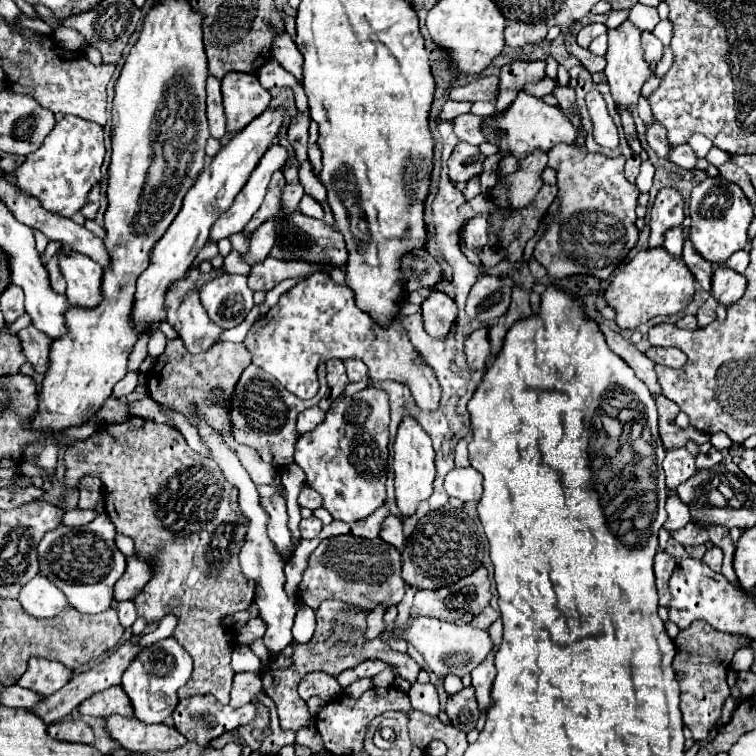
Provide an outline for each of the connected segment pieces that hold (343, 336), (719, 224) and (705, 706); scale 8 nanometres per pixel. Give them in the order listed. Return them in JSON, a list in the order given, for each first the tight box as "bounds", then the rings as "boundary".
[{"bounds":[244,270,442,412],"boundary":[[[326,270],[306,274],[304,280],[284,292],[278,304],[250,328],[244,346],[252,354],[256,366],[278,378],[280,384],[302,400],[316,396],[316,368],[332,358],[362,360],[370,368],[374,382],[396,380],[406,384],[420,410],[434,412],[442,398],[442,388],[438,386],[434,370],[428,364],[422,364],[402,322],[394,318],[390,326],[378,326],[370,314],[356,306],[354,292],[348,286],[336,284]]]},{"bounds":[690,176,754,266],"boundary":[[[718,176],[718,178],[706,178],[700,186],[692,190],[690,218],[692,218],[690,240],[696,252],[702,258],[720,266],[730,254],[742,250],[748,244],[748,226],[754,218],[754,212],[742,188]]]},{"bounds":[672,622,746,740],"boundary":[[[694,622],[692,628],[682,630],[680,636],[676,638],[678,654],[676,654],[672,666],[676,672],[682,672],[682,674],[676,674],[676,680],[680,682],[680,700],[682,700],[680,708],[682,708],[684,724],[692,730],[694,740],[708,738],[710,728],[722,716],[722,708],[726,704],[726,698],[730,696],[726,672],[728,672],[728,666],[730,666],[730,660],[732,660],[736,648],[740,648],[740,646],[746,646],[744,636],[722,634],[714,628],[710,628],[710,624],[706,624],[706,622]]]}]

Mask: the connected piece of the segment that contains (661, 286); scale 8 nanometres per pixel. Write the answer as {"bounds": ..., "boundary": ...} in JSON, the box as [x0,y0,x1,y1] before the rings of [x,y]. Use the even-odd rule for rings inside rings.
{"bounds":[606,248,696,328],"boundary":[[[648,248],[648,250],[640,250],[624,268],[620,274],[614,276],[614,280],[610,282],[608,290],[606,290],[606,302],[616,310],[616,324],[620,328],[636,328],[644,322],[648,322],[650,318],[654,316],[660,316],[660,314],[676,314],[676,312],[682,312],[690,302],[692,302],[692,296],[694,296],[694,290],[696,290],[696,280],[694,280],[694,274],[688,272],[688,266],[684,264],[672,264],[674,258],[680,258],[680,256],[672,256],[666,252],[666,248]]]}

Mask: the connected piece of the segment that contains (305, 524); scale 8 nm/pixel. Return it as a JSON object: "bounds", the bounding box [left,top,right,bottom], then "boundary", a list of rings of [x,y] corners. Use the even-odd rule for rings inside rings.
{"bounds":[300,516,322,540],"boundary":[[[314,516],[300,522],[300,534],[302,534],[302,538],[306,538],[306,540],[312,540],[314,536],[318,536],[320,530],[322,530],[322,522],[320,522],[318,518],[314,518]]]}

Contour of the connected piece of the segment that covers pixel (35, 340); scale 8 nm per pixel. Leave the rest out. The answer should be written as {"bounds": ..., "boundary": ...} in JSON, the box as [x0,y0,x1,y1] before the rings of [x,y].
{"bounds":[18,326,52,374],"boundary":[[[28,326],[28,328],[20,330],[18,336],[22,340],[26,360],[36,368],[36,372],[44,374],[50,366],[48,354],[50,354],[52,340],[44,332],[38,332],[38,328],[34,328],[34,326]]]}

